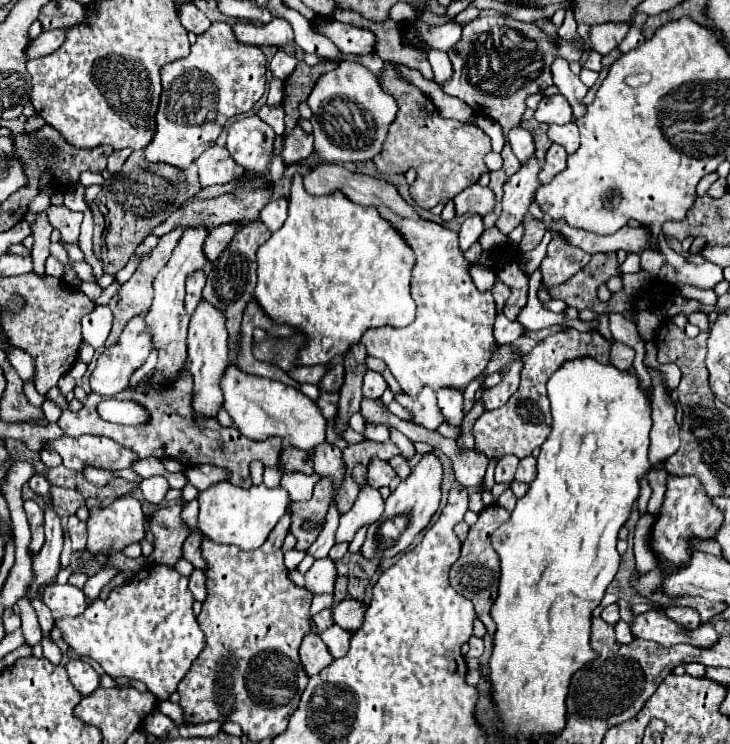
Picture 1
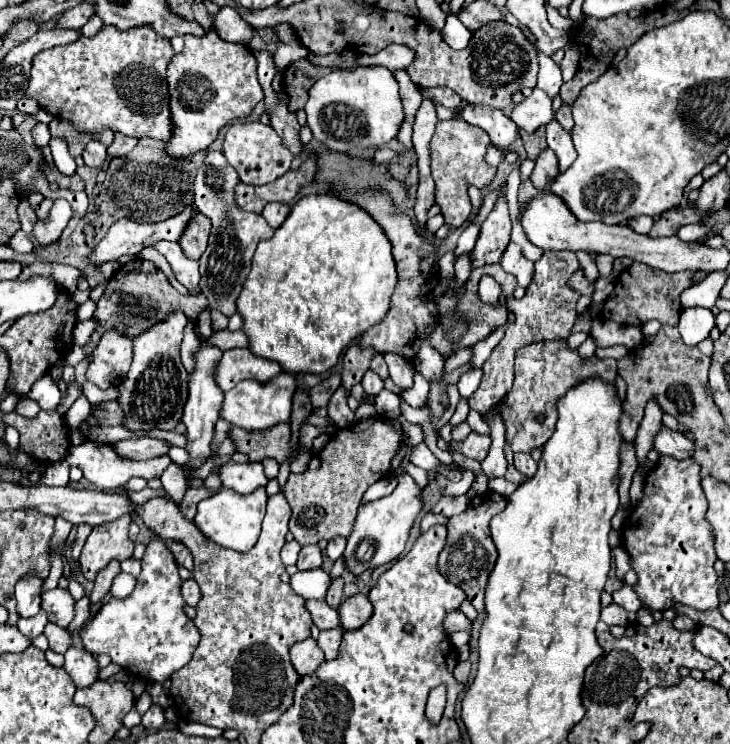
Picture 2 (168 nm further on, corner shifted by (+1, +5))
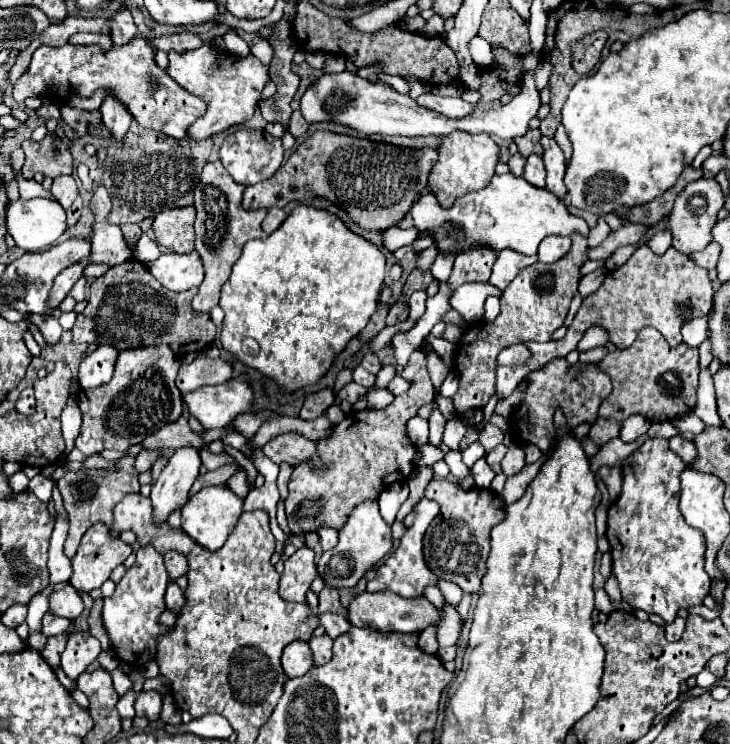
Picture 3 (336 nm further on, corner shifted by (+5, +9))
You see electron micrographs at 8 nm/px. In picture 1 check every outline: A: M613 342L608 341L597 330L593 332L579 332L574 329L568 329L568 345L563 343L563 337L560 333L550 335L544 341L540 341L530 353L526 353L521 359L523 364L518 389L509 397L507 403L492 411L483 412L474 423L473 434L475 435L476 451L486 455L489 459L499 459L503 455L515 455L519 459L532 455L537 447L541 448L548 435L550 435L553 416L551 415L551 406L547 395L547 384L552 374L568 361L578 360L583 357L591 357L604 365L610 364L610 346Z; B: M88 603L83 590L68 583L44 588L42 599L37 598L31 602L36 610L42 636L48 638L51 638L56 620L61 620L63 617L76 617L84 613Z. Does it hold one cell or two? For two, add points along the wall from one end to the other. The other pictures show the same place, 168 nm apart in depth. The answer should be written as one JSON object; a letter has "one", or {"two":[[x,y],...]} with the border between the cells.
{"A":"one","B":{"two":[[40,600],[49,610],[54,622]]}}

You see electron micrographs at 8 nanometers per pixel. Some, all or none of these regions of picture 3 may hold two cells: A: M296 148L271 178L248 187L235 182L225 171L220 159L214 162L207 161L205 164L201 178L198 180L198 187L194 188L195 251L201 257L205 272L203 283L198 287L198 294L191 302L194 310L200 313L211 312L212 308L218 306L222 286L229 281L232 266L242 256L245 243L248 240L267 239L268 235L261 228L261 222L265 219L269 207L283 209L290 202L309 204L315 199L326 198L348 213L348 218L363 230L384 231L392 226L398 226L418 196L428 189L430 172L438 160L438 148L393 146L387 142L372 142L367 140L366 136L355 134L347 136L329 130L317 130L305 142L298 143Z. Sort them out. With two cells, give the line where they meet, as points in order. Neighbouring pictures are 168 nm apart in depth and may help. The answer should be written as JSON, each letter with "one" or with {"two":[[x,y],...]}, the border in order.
{"A":{"two":[[246,187],[241,200],[241,204],[245,208],[262,206],[268,208]]}}

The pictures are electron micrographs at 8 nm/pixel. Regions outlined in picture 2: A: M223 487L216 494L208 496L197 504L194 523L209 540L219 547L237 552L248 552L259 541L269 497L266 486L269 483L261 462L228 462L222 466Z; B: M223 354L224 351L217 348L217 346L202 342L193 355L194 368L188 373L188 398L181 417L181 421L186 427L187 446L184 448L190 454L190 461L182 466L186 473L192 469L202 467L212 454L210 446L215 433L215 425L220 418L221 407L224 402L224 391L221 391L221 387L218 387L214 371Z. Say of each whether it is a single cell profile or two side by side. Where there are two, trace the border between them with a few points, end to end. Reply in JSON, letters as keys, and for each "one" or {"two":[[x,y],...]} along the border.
{"A":{"two":[[223,487],[230,487],[239,493],[248,493],[259,485],[265,487]]},"B":"one"}

